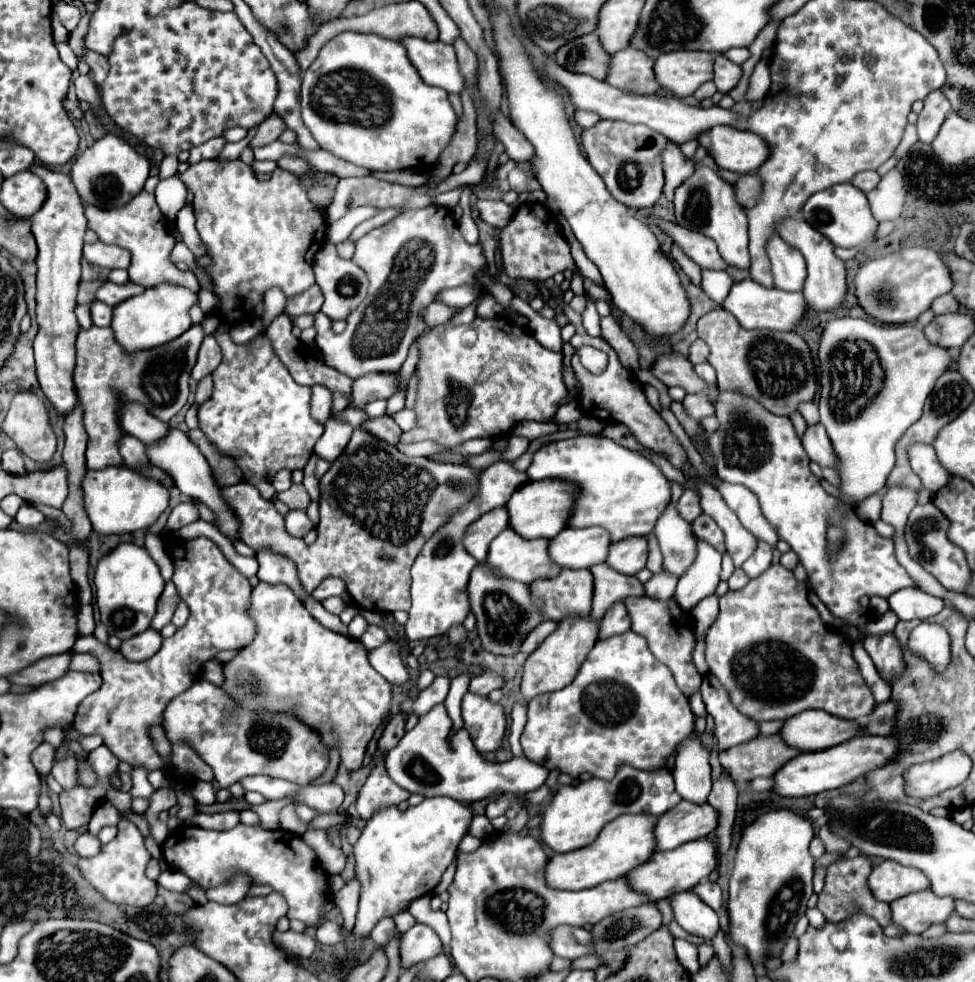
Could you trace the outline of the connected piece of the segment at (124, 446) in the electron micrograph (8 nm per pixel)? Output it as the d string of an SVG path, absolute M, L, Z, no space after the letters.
M124 433L122 441L120 441L120 455L124 457L124 463L130 469L138 469L138 467L150 463L148 455L146 455L146 445L128 433Z

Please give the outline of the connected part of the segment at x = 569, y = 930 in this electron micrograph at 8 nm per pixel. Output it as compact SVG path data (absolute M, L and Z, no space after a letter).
M560 925L558 929L554 929L554 933L550 935L550 949L554 955L570 961L594 953L590 945L590 931L570 925Z

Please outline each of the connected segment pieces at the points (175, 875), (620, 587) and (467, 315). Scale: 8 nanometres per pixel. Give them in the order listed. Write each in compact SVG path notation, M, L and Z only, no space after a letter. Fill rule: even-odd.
M168 869L158 877L158 885L162 885L168 891L174 891L174 893L184 893L190 887L190 879L184 873Z
M606 563L592 565L590 573L594 575L594 601L592 601L592 617L602 619L612 603L624 601L626 597L644 595L644 585L636 577L626 577Z
M474 301L464 309L460 311L460 313L453 318L453 323L455 325L463 324L463 323L470 323L476 317L476 305L478 301Z

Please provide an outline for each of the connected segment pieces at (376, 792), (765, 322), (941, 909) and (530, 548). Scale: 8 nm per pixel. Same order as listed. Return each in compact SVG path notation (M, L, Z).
M378 763L372 769L364 787L360 789L360 795L356 801L356 811L362 819L370 819L372 813L376 813L376 809L382 809L388 805L398 805L398 803L406 801L408 797L410 797L410 793L406 789L400 789L386 775L384 763Z
M752 279L734 283L722 307L730 311L738 323L746 329L772 329L772 331L792 331L806 313L806 301L802 293L788 293L780 289L768 289Z
M930 889L910 893L890 903L892 921L908 933L922 933L932 923L946 923L946 917L954 913L952 897L936 897Z
M508 527L492 541L486 563L514 581L532 583L536 579L550 579L560 573L560 565L550 561L548 543L550 539L526 541Z

